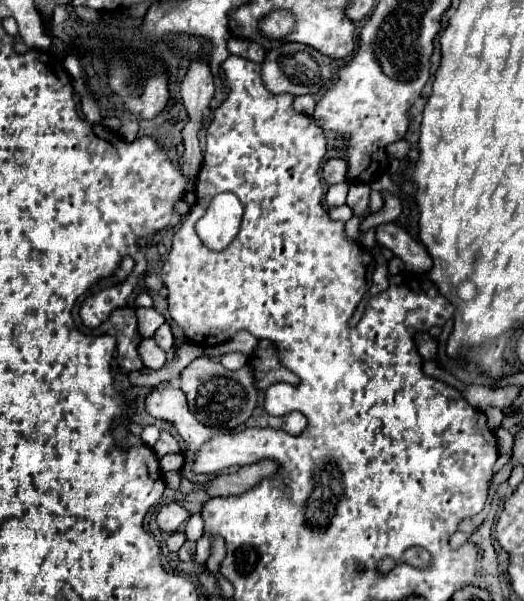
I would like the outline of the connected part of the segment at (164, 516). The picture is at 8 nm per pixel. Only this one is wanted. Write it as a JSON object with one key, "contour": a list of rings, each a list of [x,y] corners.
{"contour":[[[169,502],[169,504],[159,508],[159,512],[157,512],[157,524],[159,524],[159,528],[163,532],[173,534],[173,532],[177,532],[177,528],[190,516],[190,513],[183,506],[179,506],[177,502]]]}

